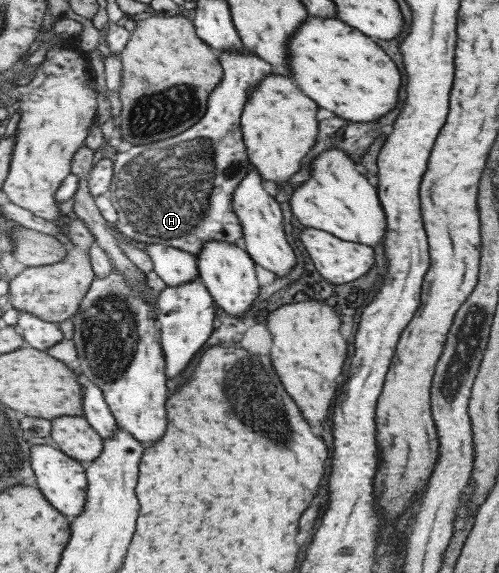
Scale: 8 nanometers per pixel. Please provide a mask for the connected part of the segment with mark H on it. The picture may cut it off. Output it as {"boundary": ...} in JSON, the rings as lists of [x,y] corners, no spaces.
{"boundary":[[[226,50],[218,53],[222,68],[220,81],[208,94],[208,103],[202,117],[178,135],[135,146],[116,152],[112,156],[112,180],[106,197],[116,210],[114,229],[127,240],[146,244],[162,244],[187,251],[194,259],[204,242],[220,241],[242,247],[242,227],[234,215],[232,191],[248,175],[249,159],[241,138],[239,117],[247,93],[272,67],[252,52]]]}

